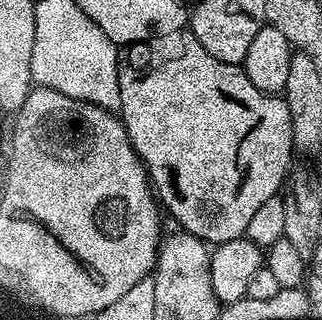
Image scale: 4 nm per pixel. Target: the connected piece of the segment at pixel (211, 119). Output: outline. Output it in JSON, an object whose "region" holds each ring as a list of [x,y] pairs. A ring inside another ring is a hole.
{"region":[[[190,31],[151,37],[126,46],[119,66],[119,90],[122,123],[147,168],[156,198],[166,212],[171,212],[172,219],[179,224],[176,226],[212,246],[244,236],[253,215],[284,188],[292,168],[293,119],[286,100],[253,87],[240,66],[213,59]]]}

